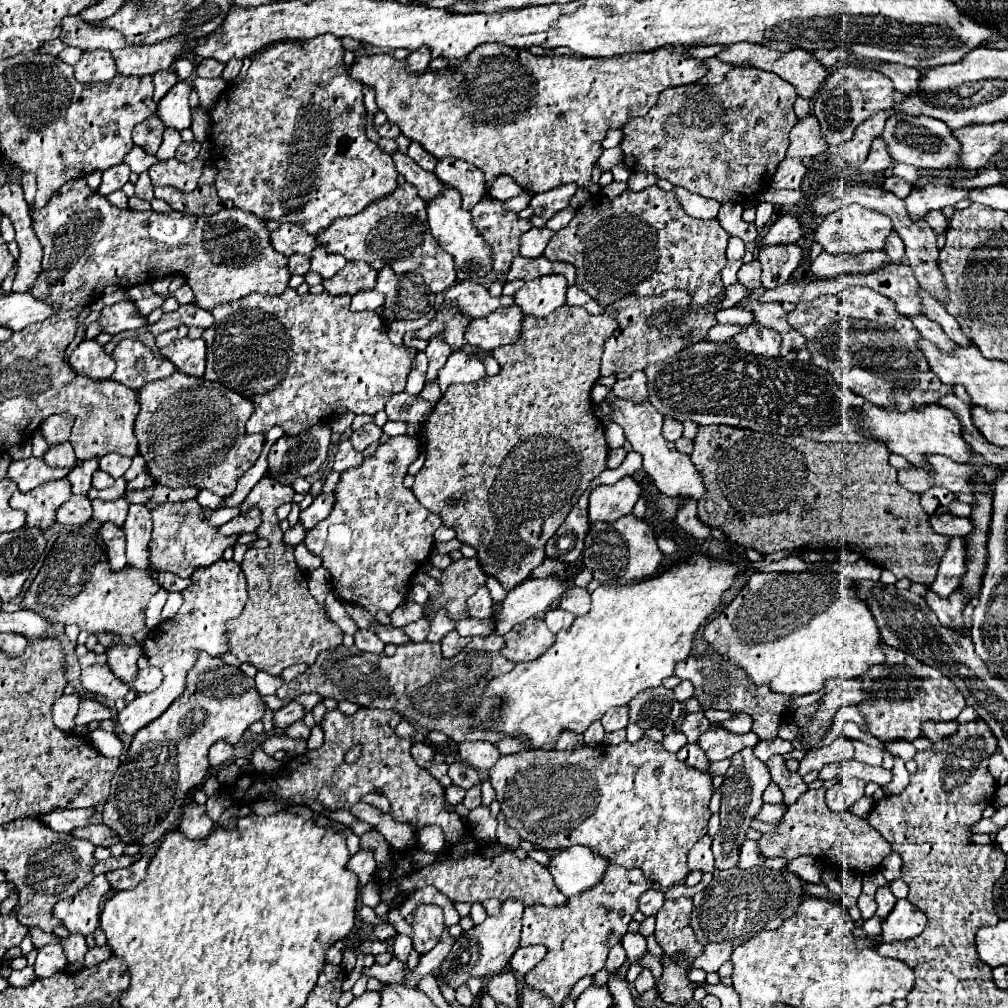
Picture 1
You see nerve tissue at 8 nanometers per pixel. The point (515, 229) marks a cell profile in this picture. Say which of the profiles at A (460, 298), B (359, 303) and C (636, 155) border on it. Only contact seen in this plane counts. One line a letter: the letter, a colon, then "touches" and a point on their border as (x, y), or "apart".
A: apart
B: apart
C: apart

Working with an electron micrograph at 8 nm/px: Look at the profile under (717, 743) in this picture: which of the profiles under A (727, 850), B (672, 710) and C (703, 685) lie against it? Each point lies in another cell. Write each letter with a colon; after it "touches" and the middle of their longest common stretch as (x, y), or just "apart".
A: touches (741, 750)
B: apart
C: touches (756, 734)

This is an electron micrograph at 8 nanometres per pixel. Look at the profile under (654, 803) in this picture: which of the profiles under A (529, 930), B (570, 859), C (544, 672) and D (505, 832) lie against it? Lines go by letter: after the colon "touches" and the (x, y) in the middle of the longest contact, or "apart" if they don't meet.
A: touches (634, 867)
B: touches (585, 847)
C: touches (528, 747)
D: touches (510, 825)

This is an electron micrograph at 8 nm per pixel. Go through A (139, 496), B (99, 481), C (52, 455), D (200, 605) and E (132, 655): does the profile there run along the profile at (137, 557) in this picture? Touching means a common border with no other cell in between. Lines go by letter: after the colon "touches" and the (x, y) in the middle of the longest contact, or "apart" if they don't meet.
A: touches (138, 503)
B: apart
C: apart
D: apart
E: apart

